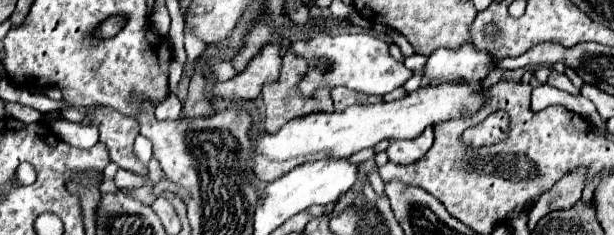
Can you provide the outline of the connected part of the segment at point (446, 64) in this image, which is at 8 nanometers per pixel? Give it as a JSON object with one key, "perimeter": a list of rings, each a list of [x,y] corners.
{"perimeter":[[[466,44],[458,50],[438,48],[430,54],[426,62],[426,76],[432,84],[448,80],[470,80],[478,82],[488,76],[492,70],[492,58],[486,52],[476,50],[472,44]]]}

